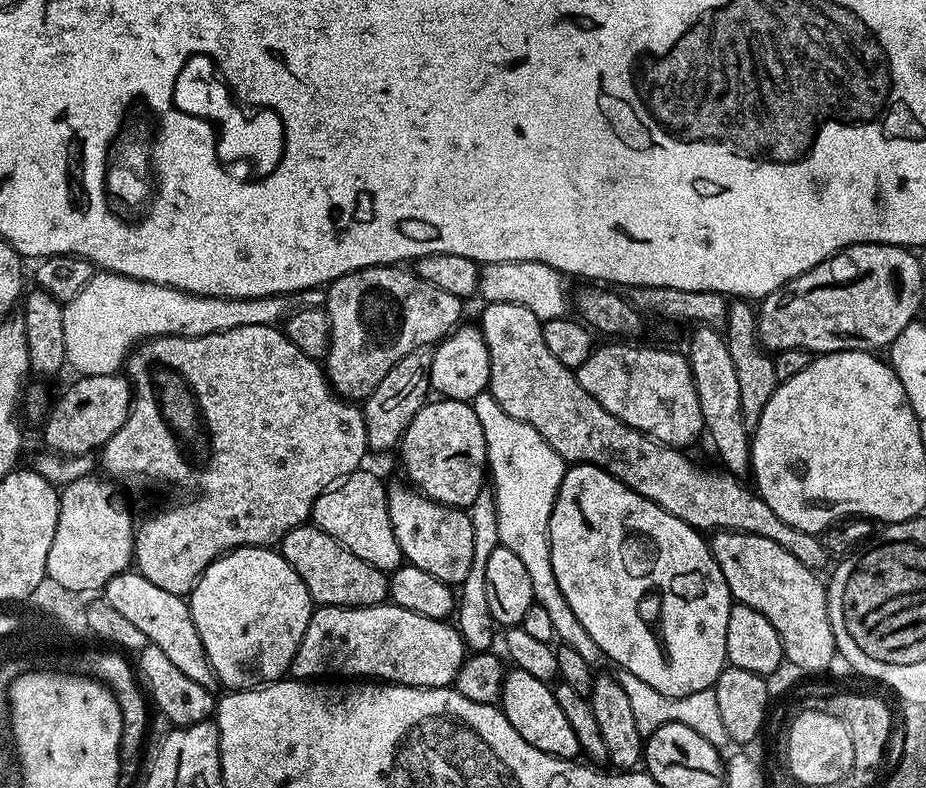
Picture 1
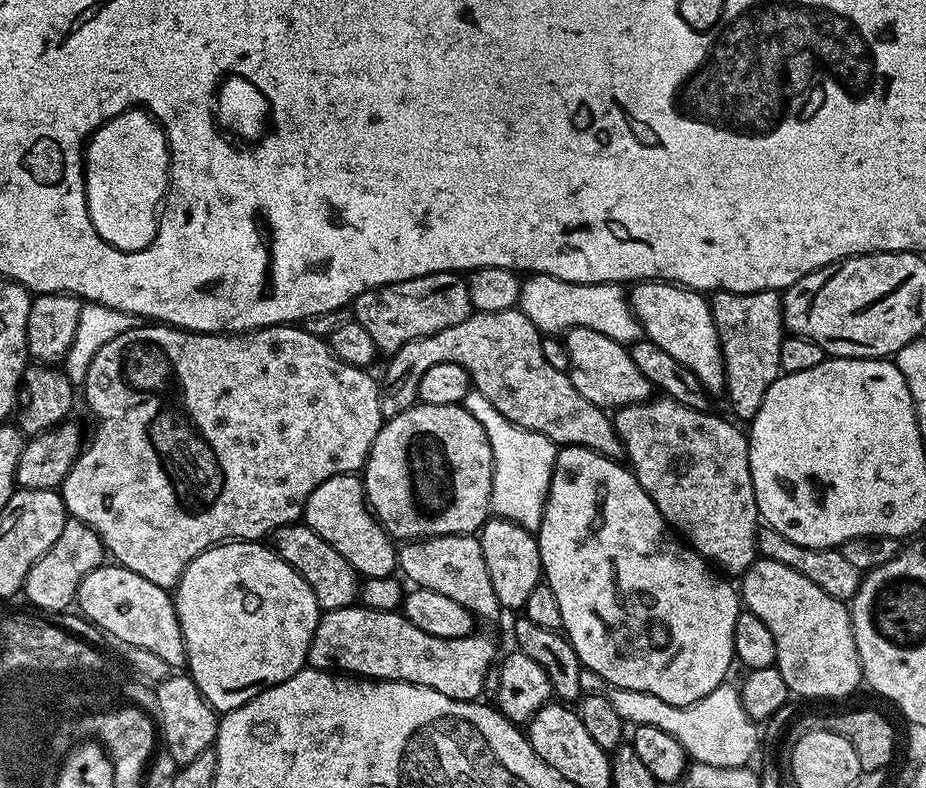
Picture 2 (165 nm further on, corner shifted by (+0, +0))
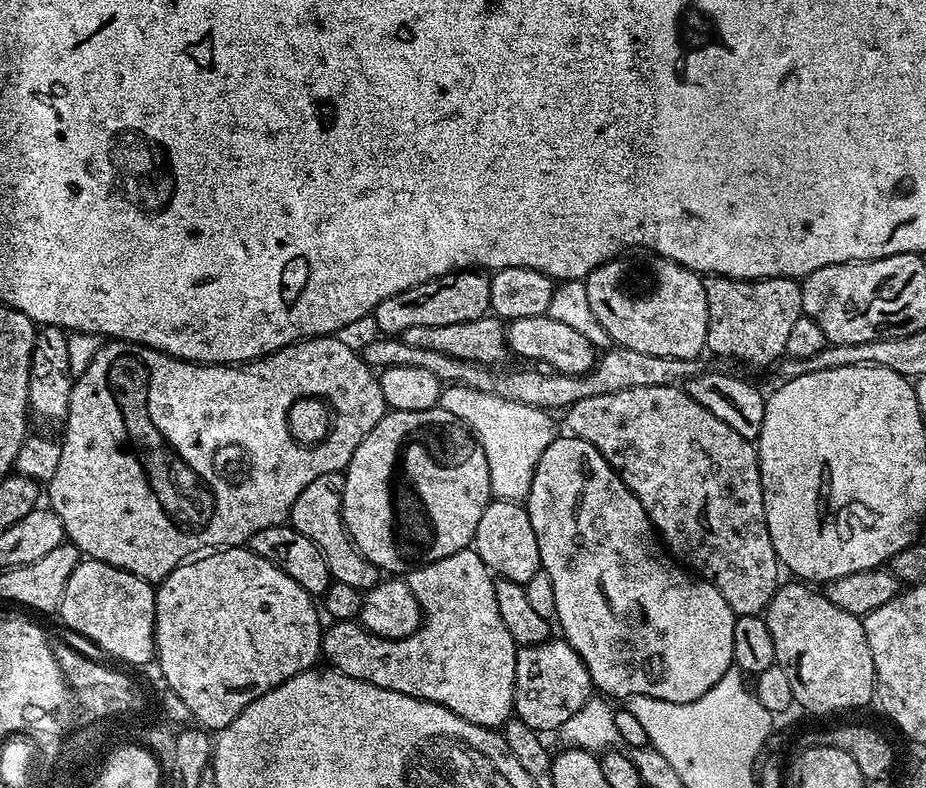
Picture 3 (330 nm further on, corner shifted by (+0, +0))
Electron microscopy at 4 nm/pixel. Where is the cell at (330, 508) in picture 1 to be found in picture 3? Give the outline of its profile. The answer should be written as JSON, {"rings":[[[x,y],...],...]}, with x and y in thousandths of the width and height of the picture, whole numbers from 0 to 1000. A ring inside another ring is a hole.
{"rings":[[[357,599],[348,602],[348,607],[339,607],[339,612],[335,612],[335,617],[330,617],[330,622],[322,627],[322,632],[317,632],[313,668],[330,678],[330,683],[335,683],[335,688],[339,688],[343,698],[348,698],[360,736],[374,739],[374,744],[396,749],[410,740],[413,727],[386,698],[383,688],[376,679],[376,670],[371,666],[370,623],[371,599]]]}

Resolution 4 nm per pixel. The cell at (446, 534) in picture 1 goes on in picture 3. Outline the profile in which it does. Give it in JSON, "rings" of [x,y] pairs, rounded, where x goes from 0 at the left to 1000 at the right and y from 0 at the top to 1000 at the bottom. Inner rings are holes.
{"rings":[[[504,694],[482,708],[446,721],[438,735],[456,778],[456,794],[450,802],[434,811],[414,811],[386,788],[365,787],[355,791],[349,803],[349,836],[378,860],[482,896],[482,901],[495,906],[495,911],[503,911],[503,916],[512,916],[512,921],[539,925],[555,904],[555,845],[559,819],[542,791],[542,779],[538,779],[532,727],[527,725],[514,699]]]}

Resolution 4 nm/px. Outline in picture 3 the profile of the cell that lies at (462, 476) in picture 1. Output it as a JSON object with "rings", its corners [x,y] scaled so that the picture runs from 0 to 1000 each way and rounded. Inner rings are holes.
{"rings":[[[474,515],[450,523],[420,522],[416,525],[408,536],[408,541],[404,541],[404,546],[400,546],[400,551],[395,551],[395,556],[391,556],[387,571],[382,571],[382,581],[378,581],[371,599],[369,628],[371,631],[371,666],[376,670],[376,679],[383,688],[386,698],[415,728],[440,728],[457,714],[463,716],[473,708],[482,708],[486,703],[506,694],[514,684],[521,647],[525,647],[528,635],[532,633],[529,617],[529,591],[525,586],[525,576],[521,571],[521,566],[490,525],[486,525],[481,518]]]}

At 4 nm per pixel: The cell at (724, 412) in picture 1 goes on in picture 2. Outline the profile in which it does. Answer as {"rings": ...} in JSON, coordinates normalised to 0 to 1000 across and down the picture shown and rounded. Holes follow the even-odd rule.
{"rings":[[[697,355],[687,358],[680,365],[680,385],[683,396],[691,409],[694,425],[705,431],[724,454],[737,459],[741,470],[745,470],[758,485],[758,490],[766,500],[781,499],[784,489],[782,486],[782,451],[778,443],[778,425],[771,414],[768,385],[755,369],[740,365],[733,360],[724,360],[711,355]]]}

